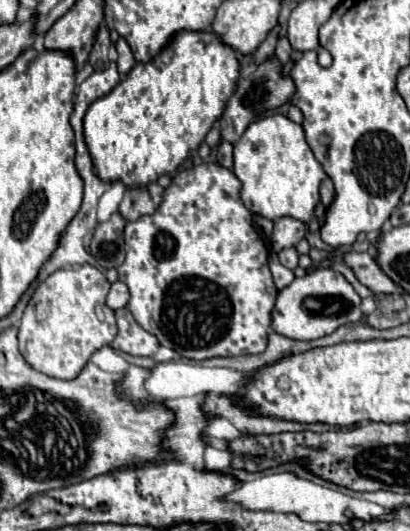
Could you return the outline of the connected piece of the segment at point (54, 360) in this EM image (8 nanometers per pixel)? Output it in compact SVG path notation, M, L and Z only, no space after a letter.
M92 265L58 269L42 281L28 303L18 331L20 353L30 367L56 379L76 379L90 357L116 337L114 311L106 307L108 279Z

